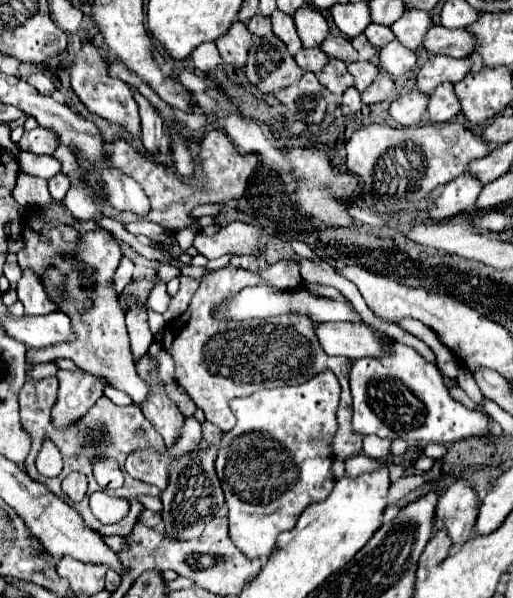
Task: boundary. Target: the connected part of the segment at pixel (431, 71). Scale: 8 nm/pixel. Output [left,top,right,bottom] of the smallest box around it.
[416,56,472,94]

